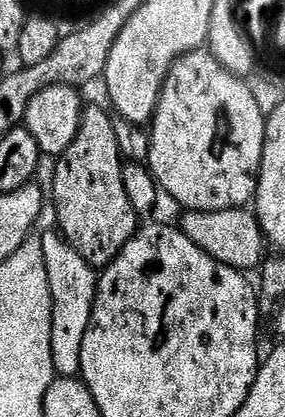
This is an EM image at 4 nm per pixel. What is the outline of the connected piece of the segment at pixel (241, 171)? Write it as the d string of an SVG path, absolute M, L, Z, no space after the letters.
M209 49L194 50L174 63L148 126L148 169L165 193L167 190L180 205L186 206L182 208L187 211L233 210L245 207L253 199L264 152L267 119L258 99L259 95L251 91L243 79L221 66Z

